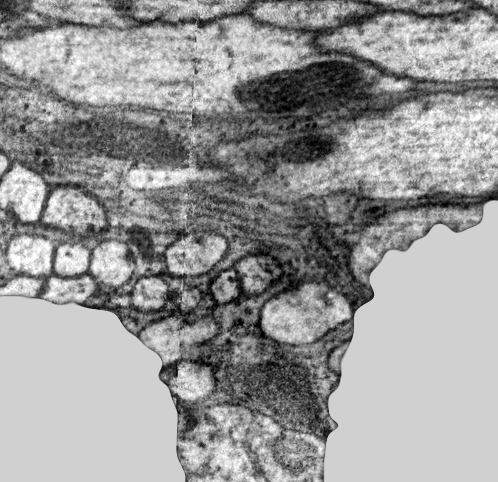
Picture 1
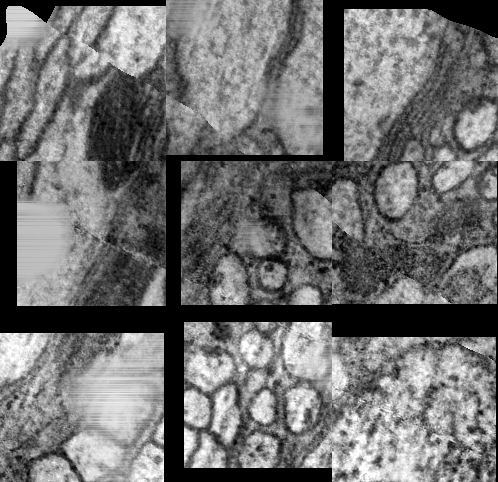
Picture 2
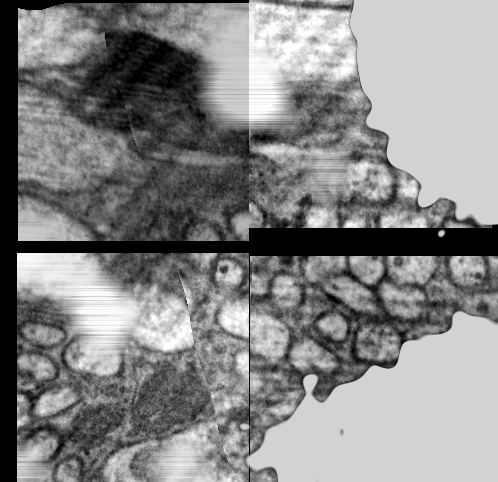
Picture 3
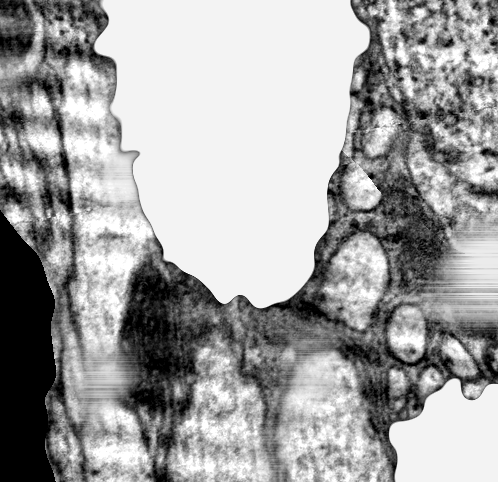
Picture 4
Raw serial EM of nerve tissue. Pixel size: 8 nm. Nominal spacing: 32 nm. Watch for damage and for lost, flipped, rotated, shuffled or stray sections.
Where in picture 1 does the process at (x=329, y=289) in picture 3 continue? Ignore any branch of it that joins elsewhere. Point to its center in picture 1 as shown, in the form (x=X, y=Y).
(x=59, y=294)

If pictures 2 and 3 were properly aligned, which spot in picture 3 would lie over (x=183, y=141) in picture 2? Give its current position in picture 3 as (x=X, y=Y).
(x=138, y=170)

